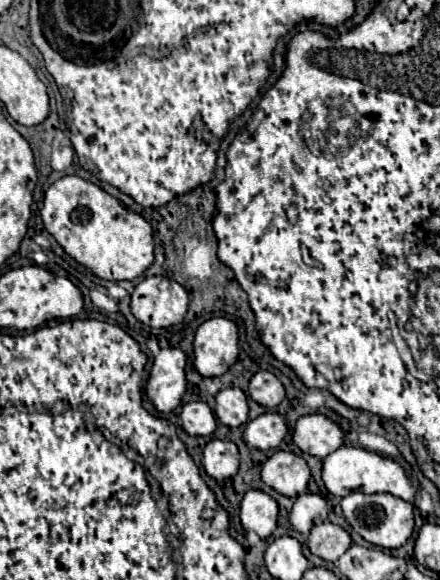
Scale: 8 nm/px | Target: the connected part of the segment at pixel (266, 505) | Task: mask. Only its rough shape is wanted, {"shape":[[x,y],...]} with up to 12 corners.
{"shape":[[262,490],[240,504],[246,532],[266,540],[276,528],[278,504]]}

